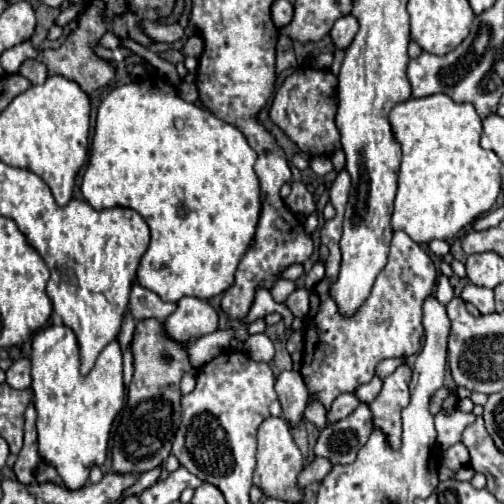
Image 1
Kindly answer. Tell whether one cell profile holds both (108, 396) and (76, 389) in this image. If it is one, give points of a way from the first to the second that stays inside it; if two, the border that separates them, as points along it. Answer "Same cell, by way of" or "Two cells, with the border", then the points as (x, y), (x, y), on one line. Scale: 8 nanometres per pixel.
Same cell, by way of (92, 391)

